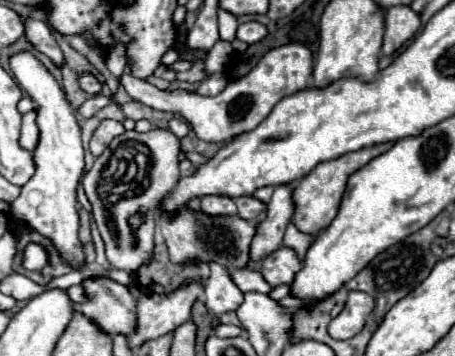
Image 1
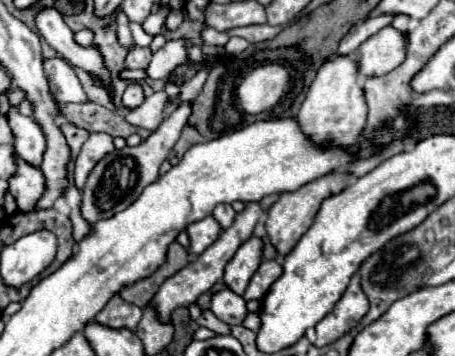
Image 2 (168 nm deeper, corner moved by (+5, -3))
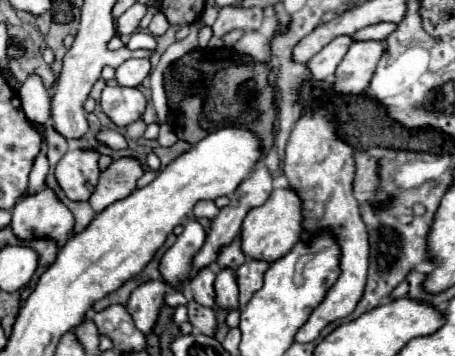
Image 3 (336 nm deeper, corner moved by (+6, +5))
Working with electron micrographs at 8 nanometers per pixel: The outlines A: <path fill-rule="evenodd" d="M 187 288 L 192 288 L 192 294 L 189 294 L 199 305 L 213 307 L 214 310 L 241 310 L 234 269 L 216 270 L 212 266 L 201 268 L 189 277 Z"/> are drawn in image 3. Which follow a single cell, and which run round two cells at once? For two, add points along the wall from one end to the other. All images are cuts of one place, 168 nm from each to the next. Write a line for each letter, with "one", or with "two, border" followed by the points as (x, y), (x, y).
A: two, border (216, 270), (212, 284), (214, 288), (213, 306)

